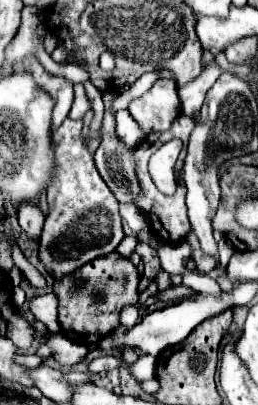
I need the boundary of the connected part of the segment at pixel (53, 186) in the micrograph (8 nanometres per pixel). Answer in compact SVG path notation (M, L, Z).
M67 117L63 125L53 131L55 167L47 185L49 215L39 239L39 259L55 271L57 279L81 269L97 257L113 253L123 239L119 205L95 169L93 157L81 139L81 127L83 121Z

